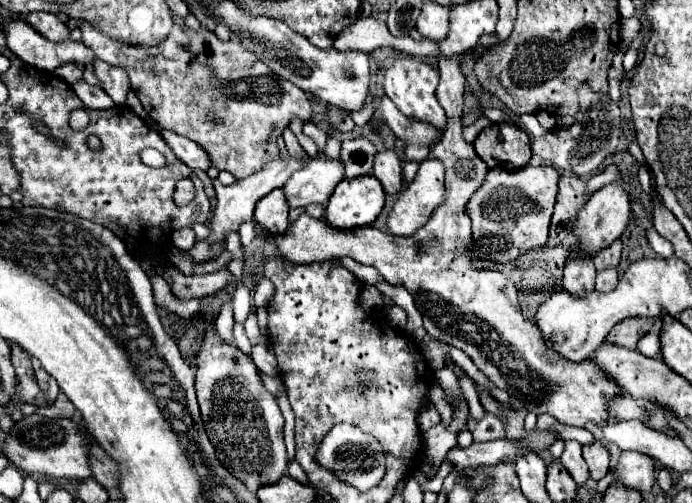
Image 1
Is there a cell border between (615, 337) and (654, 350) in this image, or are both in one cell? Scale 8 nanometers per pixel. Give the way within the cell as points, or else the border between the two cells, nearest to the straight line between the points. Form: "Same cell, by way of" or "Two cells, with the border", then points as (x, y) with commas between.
Two cells, with the border (637, 349), (638, 342), (644, 336), (646, 336), (646, 334), (649, 334), (657, 323)

